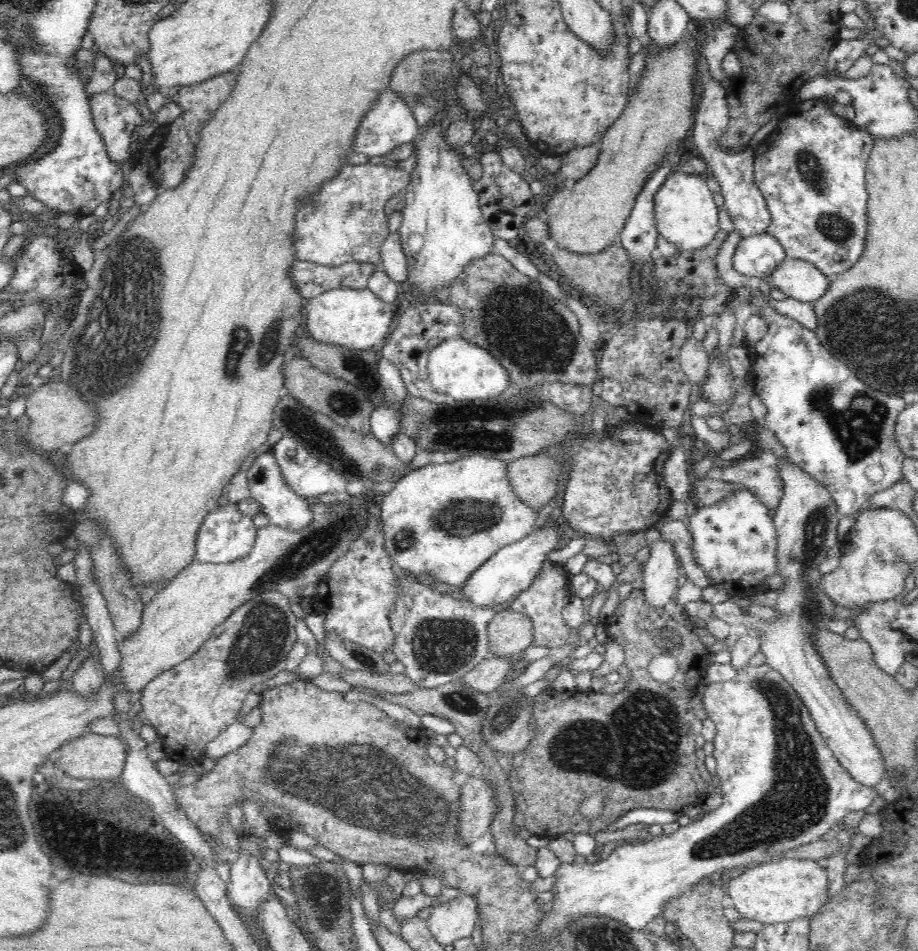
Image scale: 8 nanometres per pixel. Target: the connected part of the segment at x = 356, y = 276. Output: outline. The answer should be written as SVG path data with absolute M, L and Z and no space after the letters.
M296 260L292 262L290 277L302 298L310 300L340 287L364 290L379 265L380 263L346 262L342 266L324 266L316 262Z

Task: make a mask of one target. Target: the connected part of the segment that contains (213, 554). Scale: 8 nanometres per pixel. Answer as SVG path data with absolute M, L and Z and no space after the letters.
M235 503L226 507L218 506L216 510L212 510L208 516L205 516L197 534L195 560L201 563L225 563L248 554L254 546L258 529L254 526L252 517L242 515Z

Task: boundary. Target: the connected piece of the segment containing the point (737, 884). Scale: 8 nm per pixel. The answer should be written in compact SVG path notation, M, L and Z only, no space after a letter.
M784 856L779 860L750 867L741 876L732 878L727 894L744 919L768 925L816 916L820 908L827 904L828 887L828 876L822 862Z

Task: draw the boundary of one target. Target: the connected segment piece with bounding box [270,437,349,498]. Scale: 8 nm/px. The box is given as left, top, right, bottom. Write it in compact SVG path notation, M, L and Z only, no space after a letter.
M283 437L270 450L281 467L281 474L284 481L286 481L286 485L302 498L306 496L309 498L318 497L318 495L326 493L335 493L340 497L346 495L346 484L349 478L344 477L344 474L340 475L340 472L332 469L328 463L324 463L312 456L298 441L289 437Z

